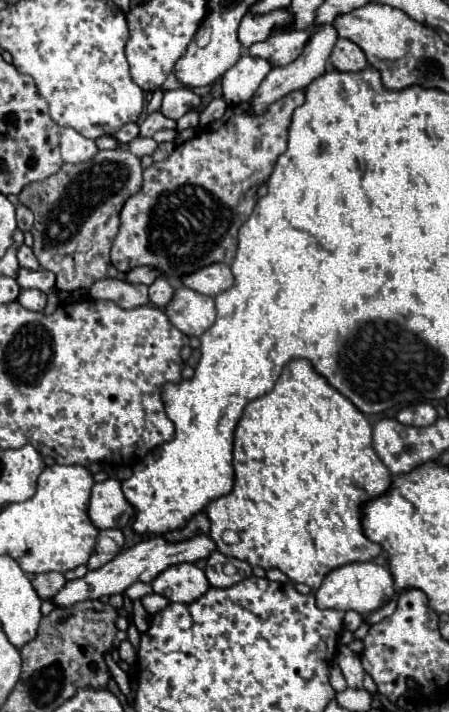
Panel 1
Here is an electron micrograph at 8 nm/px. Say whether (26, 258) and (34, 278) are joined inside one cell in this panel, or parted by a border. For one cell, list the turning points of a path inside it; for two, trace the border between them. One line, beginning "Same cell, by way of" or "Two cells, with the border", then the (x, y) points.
Two cells, with the border (19, 266), (27, 267), (28, 269), (40, 268)

